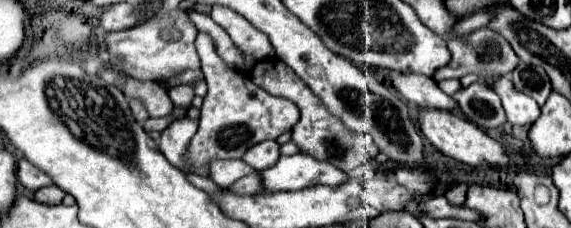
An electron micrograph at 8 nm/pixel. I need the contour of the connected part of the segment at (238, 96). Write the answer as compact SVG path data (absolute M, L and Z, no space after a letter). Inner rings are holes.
M198 33L196 49L206 75L208 93L200 111L198 131L188 149L188 161L198 175L206 177L212 159L240 159L248 147L266 139L278 139L282 133L292 131L300 119L300 111L290 99L268 95L264 89L256 87L248 75L228 69L228 65L218 57L210 35Z

